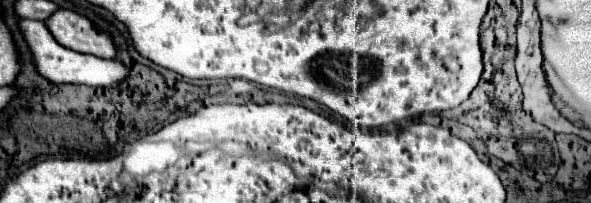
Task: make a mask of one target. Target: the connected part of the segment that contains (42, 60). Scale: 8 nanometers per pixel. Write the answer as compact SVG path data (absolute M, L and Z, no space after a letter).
M21 19L21 31L25 33L25 39L33 51L35 65L39 73L53 81L53 83L75 83L75 85L91 85L91 87L113 87L129 79L131 69L117 61L117 59L99 59L95 55L83 55L77 51L67 51L61 43L55 43L55 37L51 37L51 31L47 31L45 21L31 21Z

